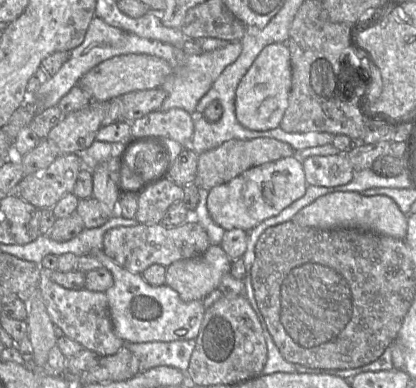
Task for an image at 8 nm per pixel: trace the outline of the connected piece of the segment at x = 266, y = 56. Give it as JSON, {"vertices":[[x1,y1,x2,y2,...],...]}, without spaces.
{"vertices":[[285,43,266,46,239,82,235,93,235,116,246,129,267,131,280,126,292,85,290,52]]}

